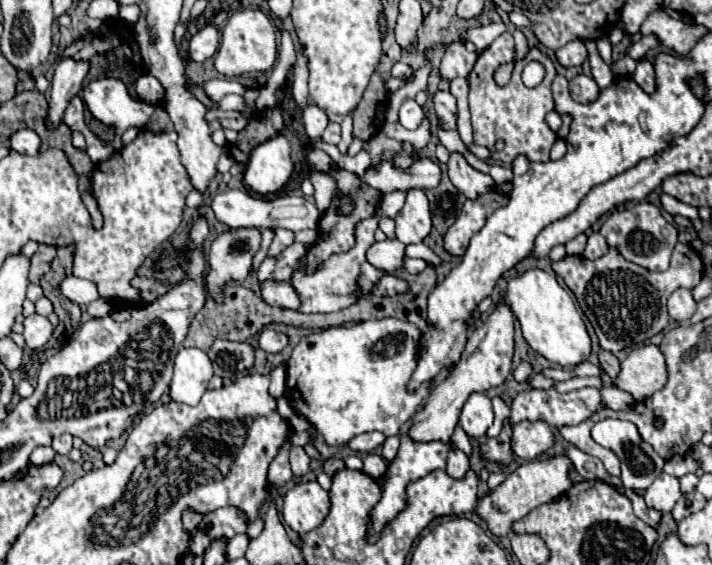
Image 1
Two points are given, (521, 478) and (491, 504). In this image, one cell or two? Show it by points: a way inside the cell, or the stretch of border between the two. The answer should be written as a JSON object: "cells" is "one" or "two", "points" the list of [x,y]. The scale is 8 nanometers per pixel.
{"cells":"one","points":[[514,497]]}

